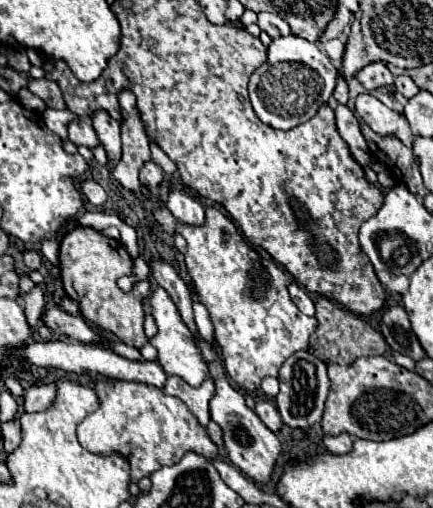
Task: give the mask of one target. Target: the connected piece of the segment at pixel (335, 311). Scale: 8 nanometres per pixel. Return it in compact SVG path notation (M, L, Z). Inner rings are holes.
M318 297L314 301L316 305L316 319L318 319L318 327L316 327L316 337L314 343L310 345L310 351L320 357L322 361L334 361L340 365L350 365L354 359L364 357L364 355L384 355L388 345L382 337L380 331L376 331L372 325L368 325L360 315L342 309L338 303L334 303L328 297Z

